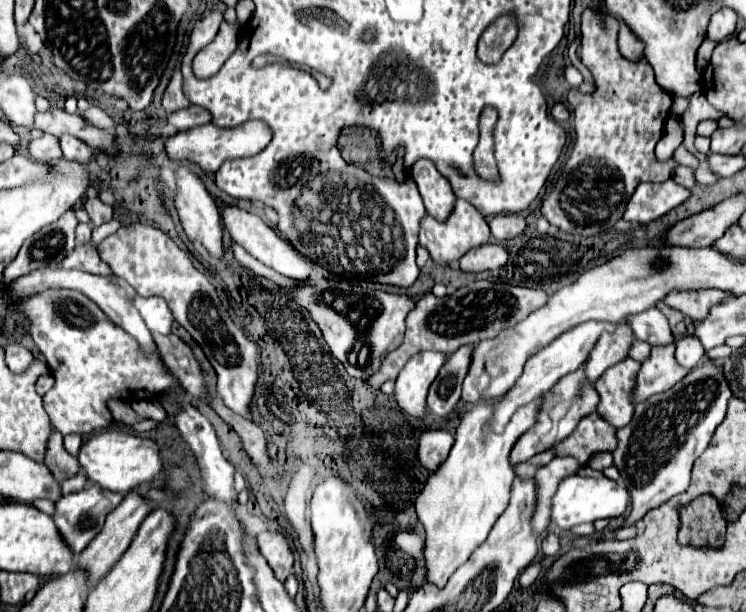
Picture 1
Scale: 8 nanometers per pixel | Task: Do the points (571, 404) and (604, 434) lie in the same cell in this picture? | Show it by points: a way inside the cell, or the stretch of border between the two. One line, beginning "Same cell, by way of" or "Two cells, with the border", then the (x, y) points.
Two cells, with the border (550, 450), (559, 442), (565, 440), (565, 438), (568, 438), (577, 429), (579, 422), (585, 416), (588, 416), (592, 413), (596, 413)

